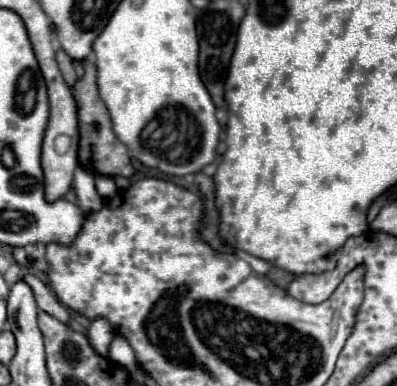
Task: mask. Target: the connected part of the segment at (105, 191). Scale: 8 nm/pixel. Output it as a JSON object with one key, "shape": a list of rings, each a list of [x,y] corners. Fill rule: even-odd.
{"shape":[[[95,178],[95,184],[97,184],[97,192],[103,198],[111,198],[113,194],[117,194],[117,186],[115,186],[113,178]]]}

